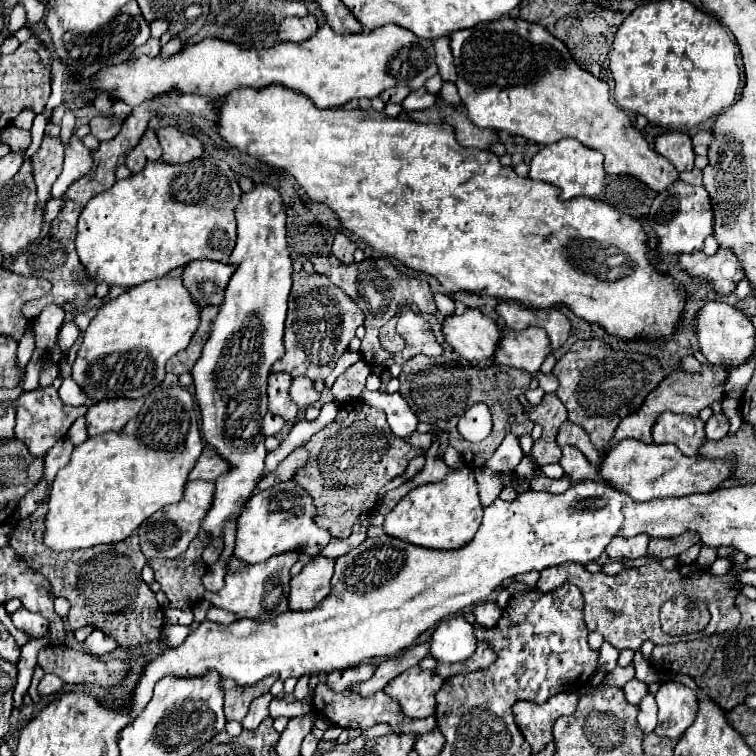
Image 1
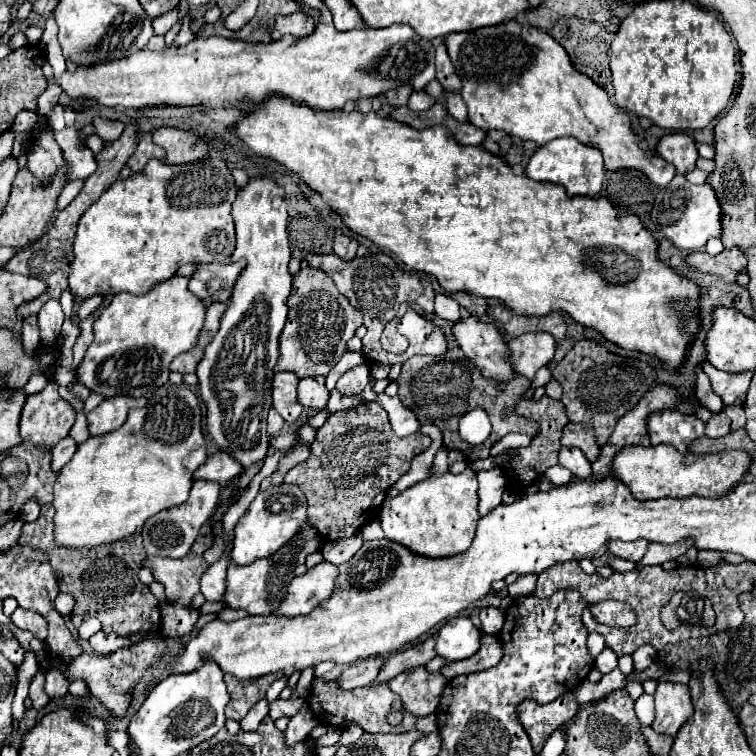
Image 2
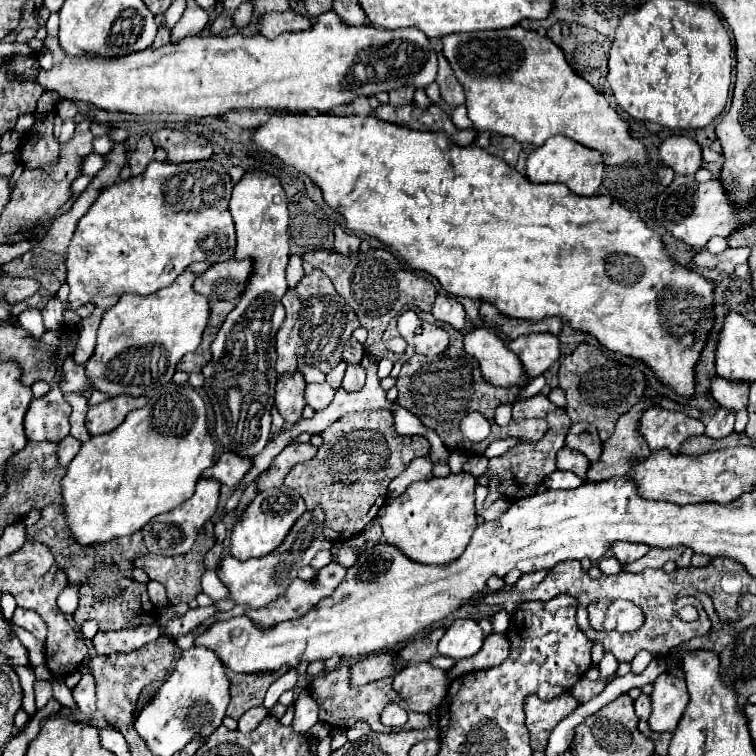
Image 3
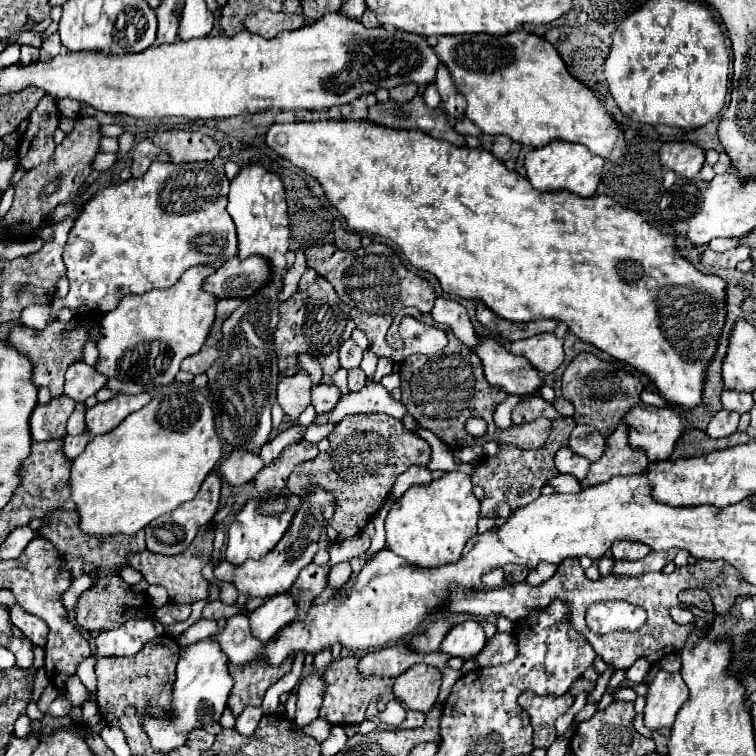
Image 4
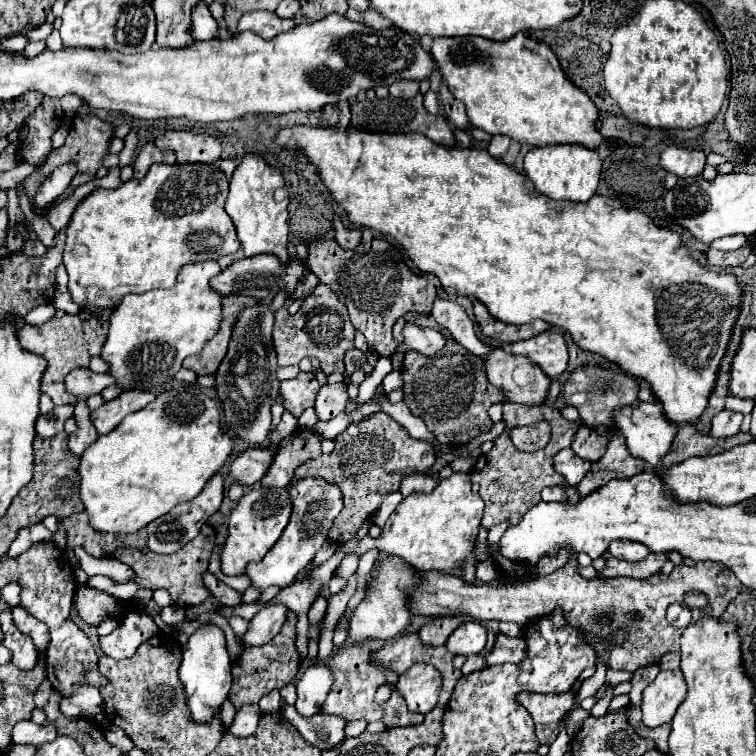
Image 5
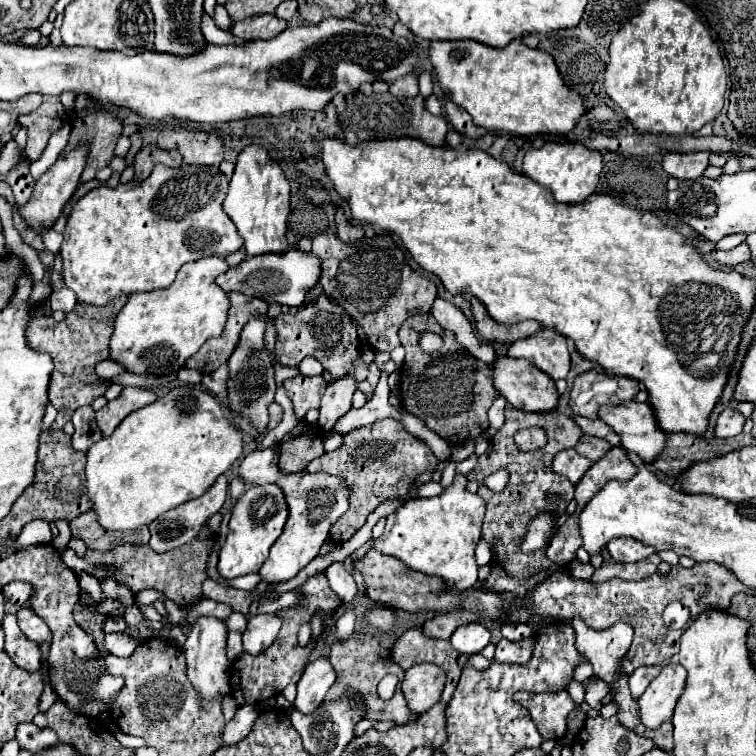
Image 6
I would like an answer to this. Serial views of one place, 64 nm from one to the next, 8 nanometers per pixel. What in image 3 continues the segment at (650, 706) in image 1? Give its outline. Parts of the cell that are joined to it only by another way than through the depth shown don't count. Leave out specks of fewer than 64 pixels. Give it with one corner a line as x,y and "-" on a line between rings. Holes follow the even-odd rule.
642,694
642,696
636,700
636,716
638,716
640,720
648,720
650,710
652,710
652,706
650,706
650,698
648,698
646,694

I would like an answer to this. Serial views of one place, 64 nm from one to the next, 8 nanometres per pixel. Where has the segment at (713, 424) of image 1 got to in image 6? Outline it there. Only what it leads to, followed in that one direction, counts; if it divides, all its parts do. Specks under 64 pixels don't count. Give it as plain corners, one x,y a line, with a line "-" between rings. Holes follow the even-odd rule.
726,408
718,418
716,418
716,426
714,426
714,434
718,438
730,438
730,436
736,436
742,432
742,426
744,426
744,416
734,410
734,408

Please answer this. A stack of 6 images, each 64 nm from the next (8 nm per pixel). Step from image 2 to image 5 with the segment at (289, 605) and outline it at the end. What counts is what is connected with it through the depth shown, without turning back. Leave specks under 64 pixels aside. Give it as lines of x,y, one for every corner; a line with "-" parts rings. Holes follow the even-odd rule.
346,556
346,558
340,562
340,566
336,568
334,576
348,580
348,578
356,572
356,568
358,568
358,556
-
266,604
250,620
250,628
244,636
244,640
248,640
248,646
264,646
266,642
270,642
286,622
286,614
288,608
284,604

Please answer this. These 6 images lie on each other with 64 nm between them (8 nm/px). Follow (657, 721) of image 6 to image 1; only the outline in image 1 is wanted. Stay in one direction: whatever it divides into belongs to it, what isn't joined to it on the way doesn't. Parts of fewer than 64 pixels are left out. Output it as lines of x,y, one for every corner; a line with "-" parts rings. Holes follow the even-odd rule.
664,682
656,694
658,726
656,734
678,740
686,728
696,720
698,700
696,692
680,682

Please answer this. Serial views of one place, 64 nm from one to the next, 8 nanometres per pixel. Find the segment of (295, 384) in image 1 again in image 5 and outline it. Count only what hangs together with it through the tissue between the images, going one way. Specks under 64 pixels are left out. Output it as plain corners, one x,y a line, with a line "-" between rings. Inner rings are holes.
338,382
338,384
326,384
316,394
314,410
316,410
316,414
318,414
320,420
328,420
328,418
338,416
344,410
346,400
348,400
346,384
342,384
342,382

